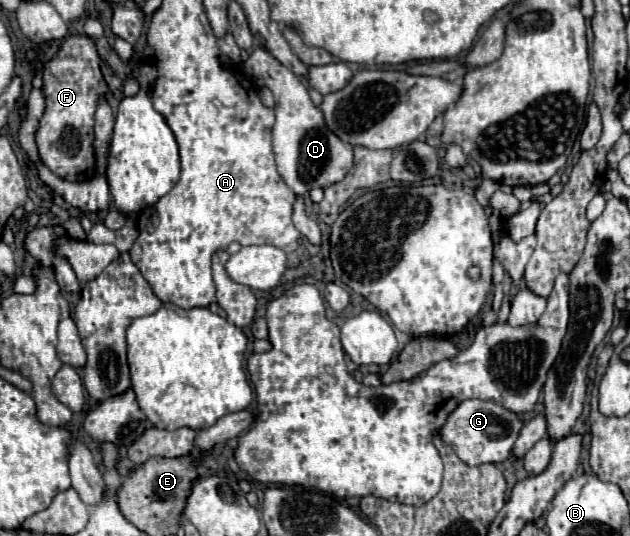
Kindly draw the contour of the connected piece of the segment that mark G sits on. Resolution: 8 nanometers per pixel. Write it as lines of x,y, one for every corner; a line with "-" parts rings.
466,399
448,415
448,421
440,431
440,437
446,445
452,445
460,461
474,467
474,465
498,463
508,459
522,425
524,421
520,419
520,415
508,411
500,403
484,401
484,399

